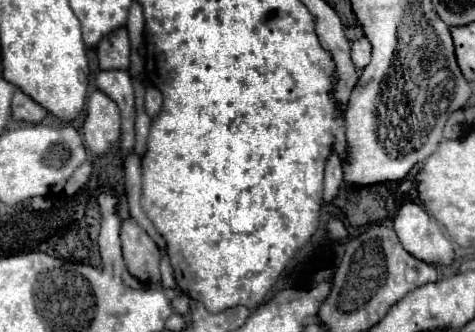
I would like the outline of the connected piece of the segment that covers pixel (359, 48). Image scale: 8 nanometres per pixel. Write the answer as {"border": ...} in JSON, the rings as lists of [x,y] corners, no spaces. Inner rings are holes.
{"border":[[[366,37],[354,41],[350,45],[350,51],[352,51],[352,63],[356,69],[364,69],[368,63],[370,63],[370,53],[372,53],[372,45],[368,43]]]}

